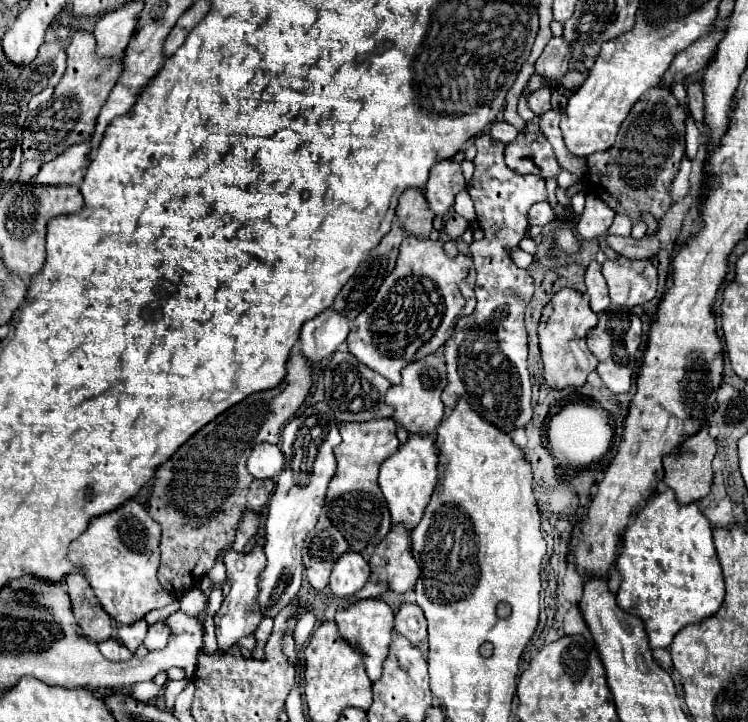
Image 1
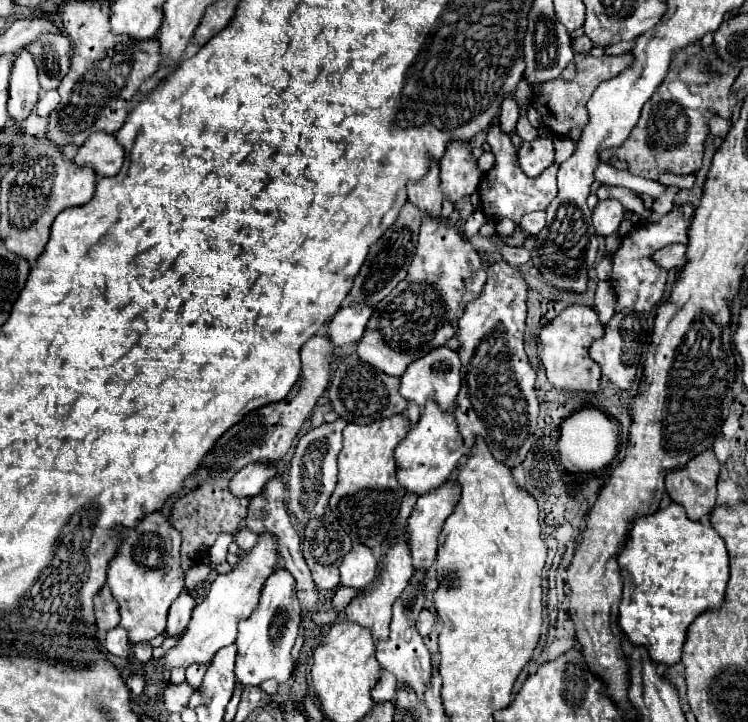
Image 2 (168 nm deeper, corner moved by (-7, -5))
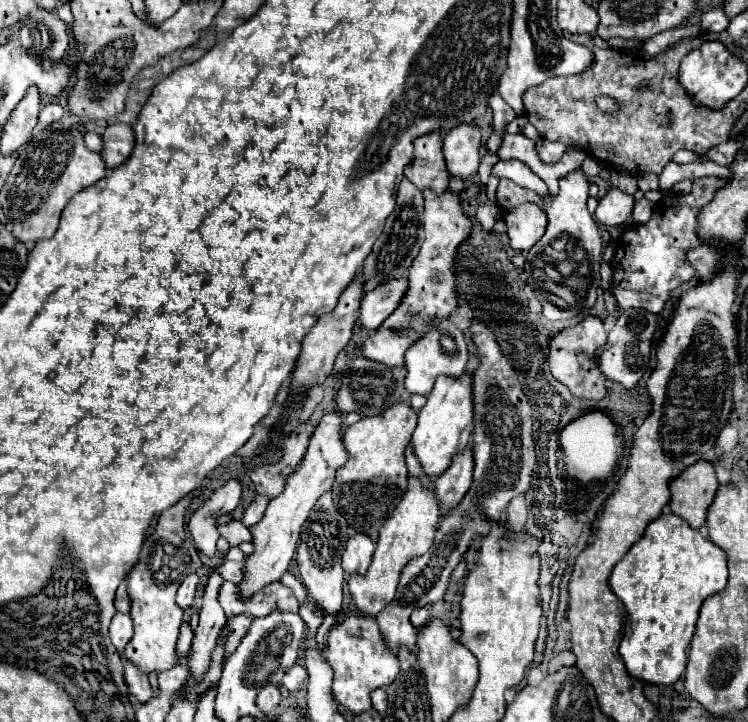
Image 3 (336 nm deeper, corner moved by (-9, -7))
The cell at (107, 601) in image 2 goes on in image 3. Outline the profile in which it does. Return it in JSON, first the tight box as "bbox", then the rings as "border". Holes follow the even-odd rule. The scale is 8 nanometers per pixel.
{"bbox":[114,582,130,612],"border":[[[122,582],[122,584],[118,586],[114,606],[116,606],[118,612],[130,612],[130,598],[128,598],[128,592],[126,592],[126,582]]]}

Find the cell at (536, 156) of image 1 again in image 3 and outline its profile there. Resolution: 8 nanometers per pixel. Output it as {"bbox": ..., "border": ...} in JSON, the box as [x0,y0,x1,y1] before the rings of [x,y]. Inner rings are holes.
{"bbox":[536,138,566,164],"border":[[[540,138],[536,142],[536,152],[538,152],[538,156],[540,156],[542,162],[552,164],[552,162],[558,162],[562,158],[562,154],[566,152],[566,146],[562,142],[552,142],[552,140]]]}

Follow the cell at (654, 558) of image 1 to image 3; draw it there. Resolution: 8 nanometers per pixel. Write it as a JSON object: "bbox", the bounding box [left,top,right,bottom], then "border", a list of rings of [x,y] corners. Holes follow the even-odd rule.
{"bbox":[610,514,728,684],"border":[[[662,514],[648,524],[644,536],[624,554],[614,566],[610,576],[610,588],[626,606],[624,636],[620,642],[620,656],[630,676],[650,684],[674,684],[686,668],[686,650],[690,646],[694,624],[702,602],[718,594],[728,580],[728,556],[722,548],[712,544],[710,538],[702,536],[696,528],[684,522],[680,516]]]}

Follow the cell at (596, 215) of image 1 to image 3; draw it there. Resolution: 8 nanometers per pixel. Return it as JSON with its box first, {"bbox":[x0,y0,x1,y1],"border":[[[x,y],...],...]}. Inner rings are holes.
{"bbox":[594,190,634,228],"border":[[[610,190],[598,204],[594,216],[600,224],[612,228],[626,222],[634,206],[634,198],[630,194],[624,194],[620,190]]]}

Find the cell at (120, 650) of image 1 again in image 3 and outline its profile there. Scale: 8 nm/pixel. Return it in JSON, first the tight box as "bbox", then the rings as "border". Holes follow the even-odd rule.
{"bbox":[110,612,134,654],"border":[[[116,612],[116,616],[112,618],[112,624],[110,624],[110,638],[120,654],[124,654],[124,648],[126,648],[128,640],[132,638],[132,632],[134,632],[134,626],[132,626],[130,614]]]}

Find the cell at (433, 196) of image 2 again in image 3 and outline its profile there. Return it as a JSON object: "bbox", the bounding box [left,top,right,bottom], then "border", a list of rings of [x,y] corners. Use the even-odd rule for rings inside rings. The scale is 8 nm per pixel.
{"bbox":[404,132,448,196],"border":[[[432,132],[414,140],[414,160],[404,168],[406,178],[420,192],[434,192],[436,196],[448,190],[448,170],[442,156],[442,134]]]}

